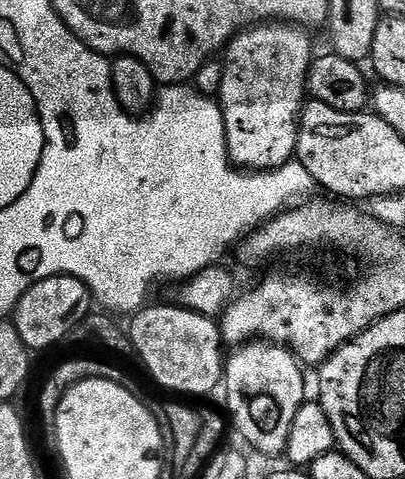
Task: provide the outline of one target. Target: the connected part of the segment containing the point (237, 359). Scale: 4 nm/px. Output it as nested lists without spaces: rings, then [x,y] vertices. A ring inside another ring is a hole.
[[[250,341],[236,348],[233,356],[228,356],[224,364],[223,391],[229,394],[228,418],[231,427],[238,431],[261,455],[285,455],[287,437],[291,433],[291,421],[299,413],[302,403],[306,402],[305,375],[302,364],[288,347],[268,341]]]

